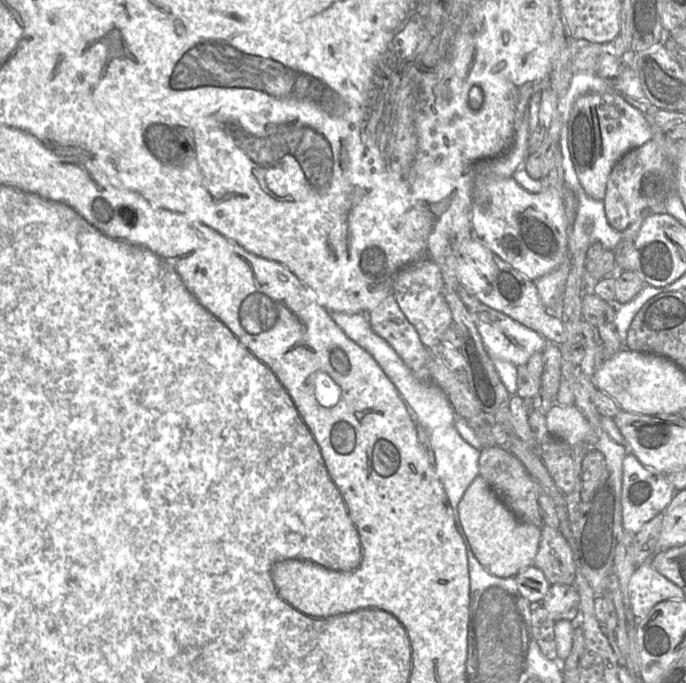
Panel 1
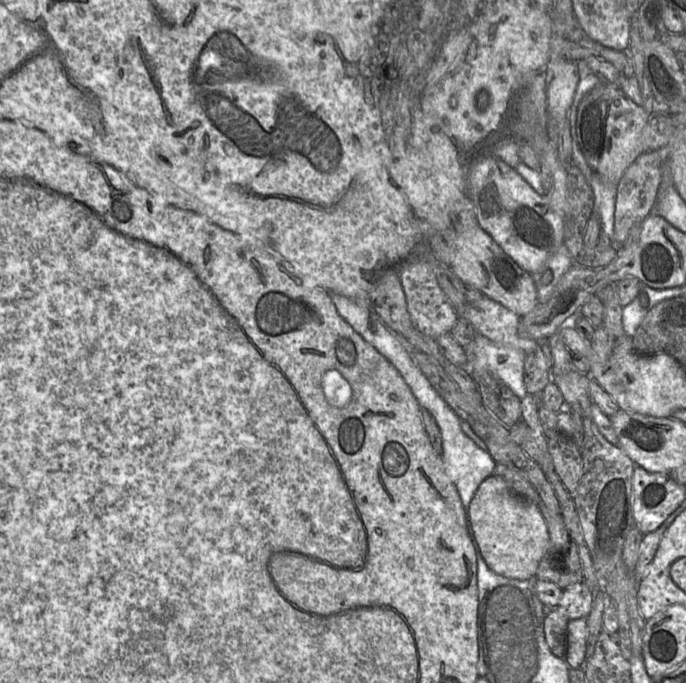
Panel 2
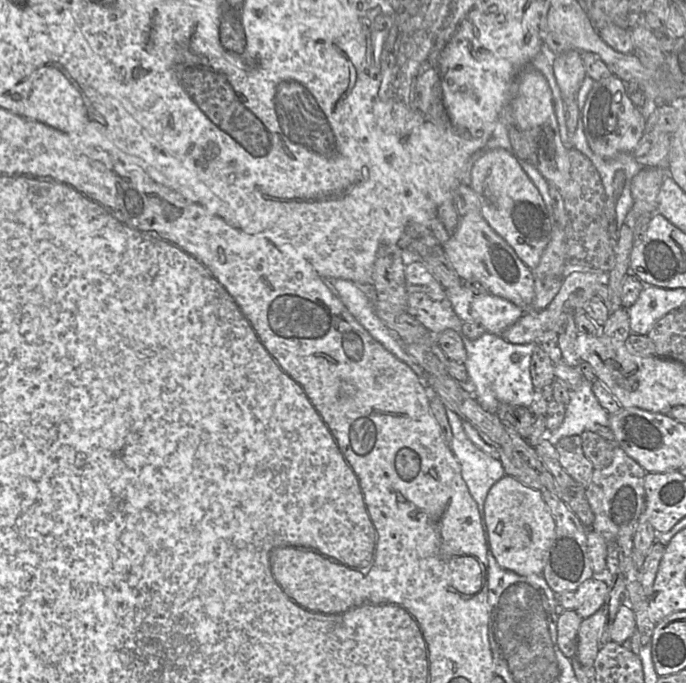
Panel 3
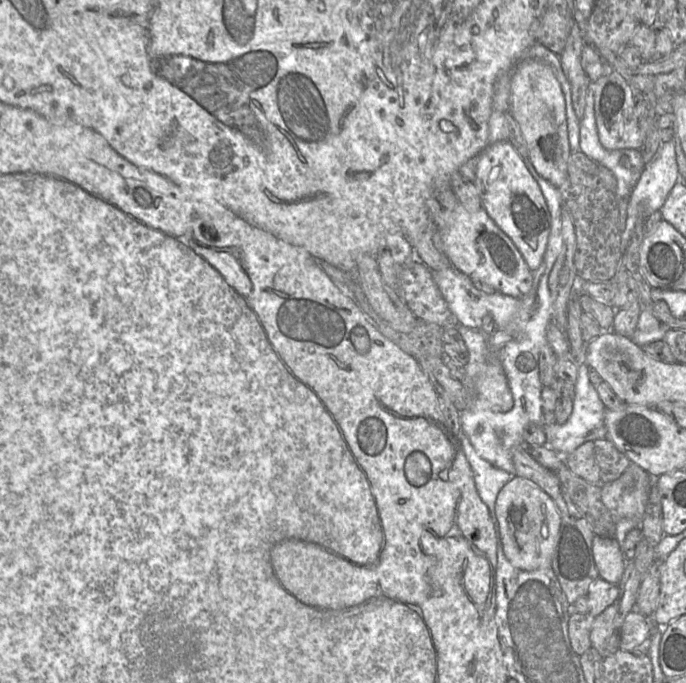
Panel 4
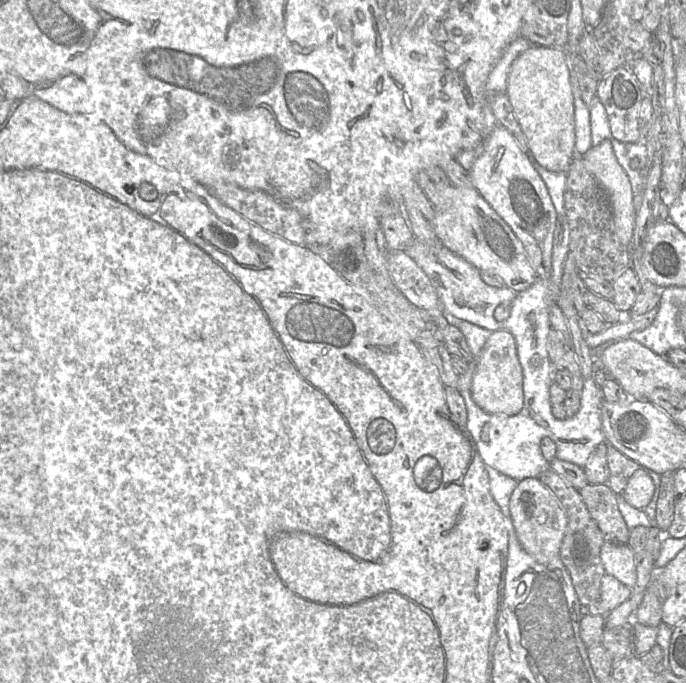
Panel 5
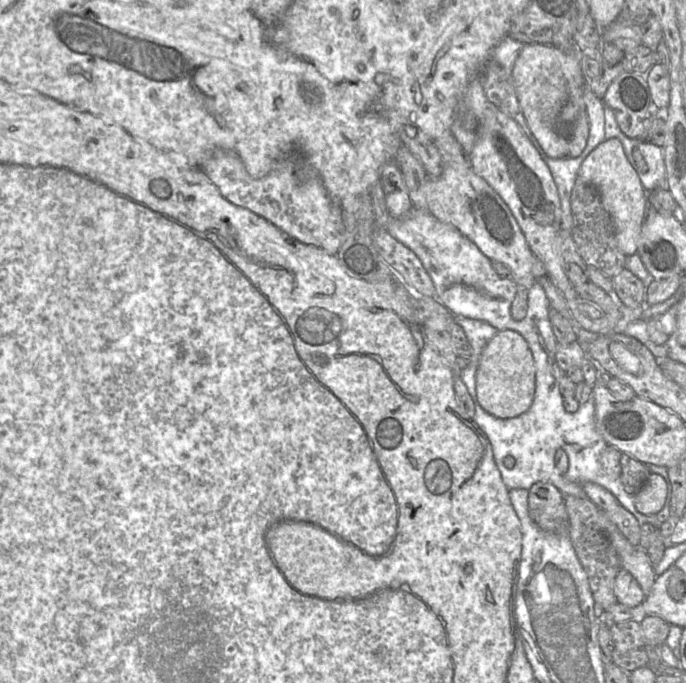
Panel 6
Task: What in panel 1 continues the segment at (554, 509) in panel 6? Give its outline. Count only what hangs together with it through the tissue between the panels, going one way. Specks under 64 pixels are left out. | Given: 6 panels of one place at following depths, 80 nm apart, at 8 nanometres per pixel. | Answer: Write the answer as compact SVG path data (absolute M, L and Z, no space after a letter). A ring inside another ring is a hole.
M481 476L476 477L465 491L458 504L460 532L466 548L471 547L475 558L491 574L501 578L515 578L516 575L535 563L539 550L542 528L519 520L492 490Z

